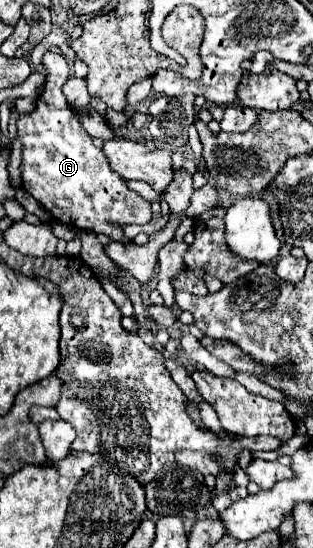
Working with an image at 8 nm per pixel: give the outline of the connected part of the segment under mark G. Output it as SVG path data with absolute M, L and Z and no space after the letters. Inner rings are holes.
M47 52L43 56L43 68L49 70L41 100L35 104L35 110L31 114L23 114L17 122L17 136L23 142L23 188L57 220L63 222L71 228L79 230L91 230L95 234L103 234L115 242L128 243L121 228L111 226L109 222L119 222L119 224L147 224L151 220L151 204L141 198L137 192L129 190L127 184L111 170L109 158L103 154L103 150L95 148L91 142L91 136L87 130L81 126L77 114L73 112L71 104L65 100L65 94L61 92L63 84L69 78L69 62L65 60L63 54L59 52Z

